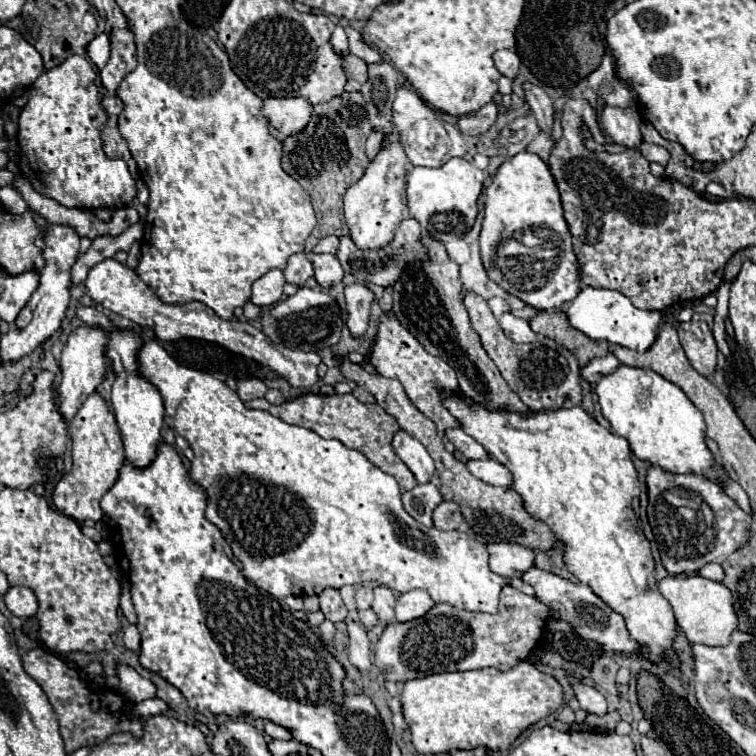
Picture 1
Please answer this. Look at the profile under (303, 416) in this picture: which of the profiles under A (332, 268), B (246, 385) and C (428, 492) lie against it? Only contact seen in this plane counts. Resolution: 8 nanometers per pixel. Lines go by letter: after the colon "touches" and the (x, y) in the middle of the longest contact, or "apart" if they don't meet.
A: apart
B: touches (254, 398)
C: touches (410, 488)

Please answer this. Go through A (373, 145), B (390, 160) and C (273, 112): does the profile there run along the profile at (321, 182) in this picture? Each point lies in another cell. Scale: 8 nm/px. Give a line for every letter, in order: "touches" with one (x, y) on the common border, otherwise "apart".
A: touches (364, 146)
B: touches (343, 197)
C: touches (304, 126)

